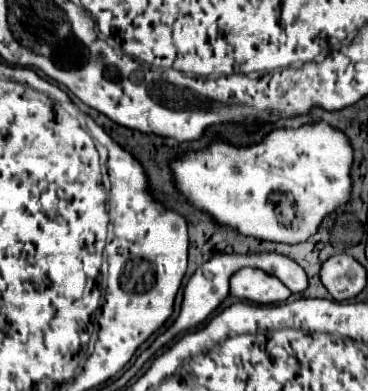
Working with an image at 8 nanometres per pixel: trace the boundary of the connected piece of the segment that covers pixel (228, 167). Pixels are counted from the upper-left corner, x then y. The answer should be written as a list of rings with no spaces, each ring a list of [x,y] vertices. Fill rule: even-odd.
[[[324,121],[314,125],[302,125],[300,129],[278,129],[270,133],[262,143],[252,147],[232,147],[224,141],[212,141],[206,151],[186,153],[184,157],[172,161],[172,171],[178,189],[186,195],[188,203],[210,213],[220,225],[228,225],[242,235],[250,235],[264,241],[282,241],[288,245],[306,241],[324,219],[324,213],[332,213],[336,205],[344,205],[350,197],[350,167],[352,167],[352,147],[344,133],[324,125]],[[272,195],[292,195],[294,221],[280,221],[276,213],[276,203]]]

